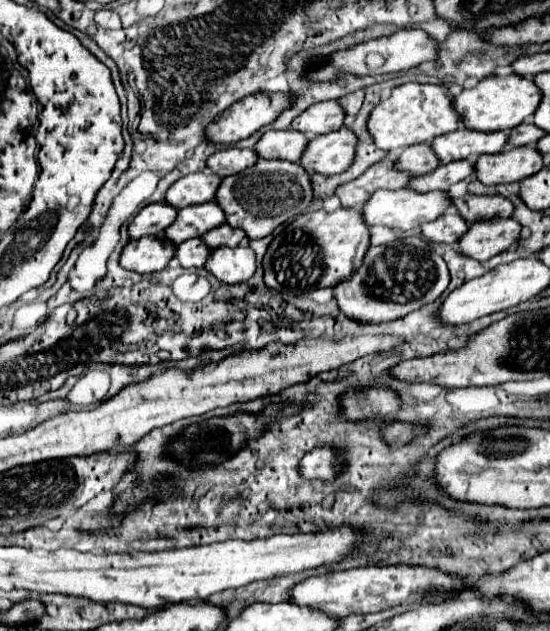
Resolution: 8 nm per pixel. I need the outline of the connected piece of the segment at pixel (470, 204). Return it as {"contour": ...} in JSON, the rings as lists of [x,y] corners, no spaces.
{"contour":[[[466,194],[462,198],[452,198],[452,206],[456,206],[458,214],[470,224],[478,218],[496,218],[496,216],[512,216],[512,202],[504,196],[472,196]]]}

